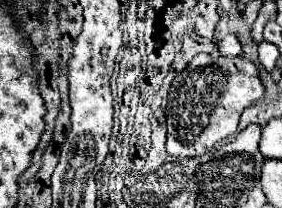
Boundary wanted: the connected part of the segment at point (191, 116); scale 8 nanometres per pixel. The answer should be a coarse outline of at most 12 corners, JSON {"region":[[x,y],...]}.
{"region":[[195,55],[171,83],[167,153],[237,133],[263,95],[247,57]]}

